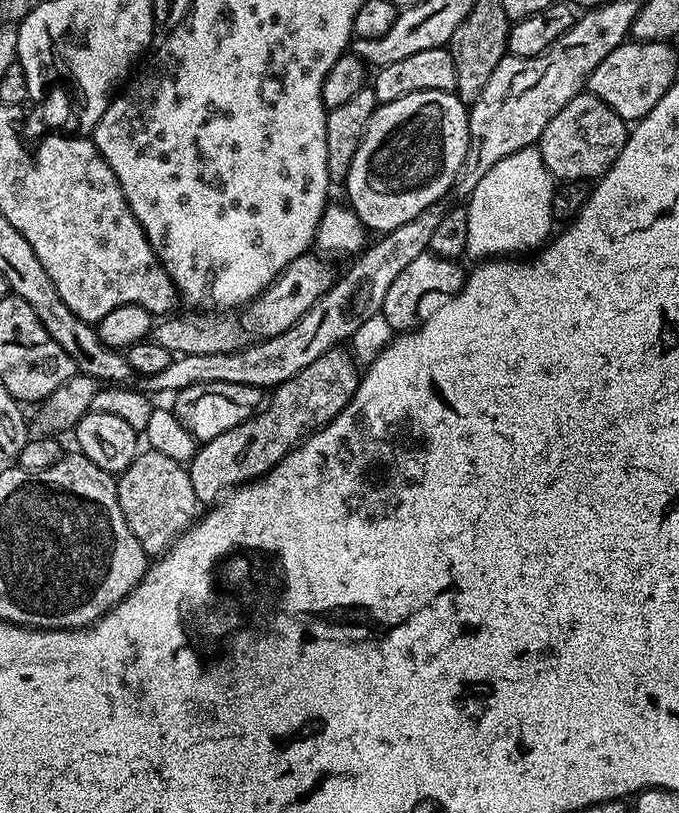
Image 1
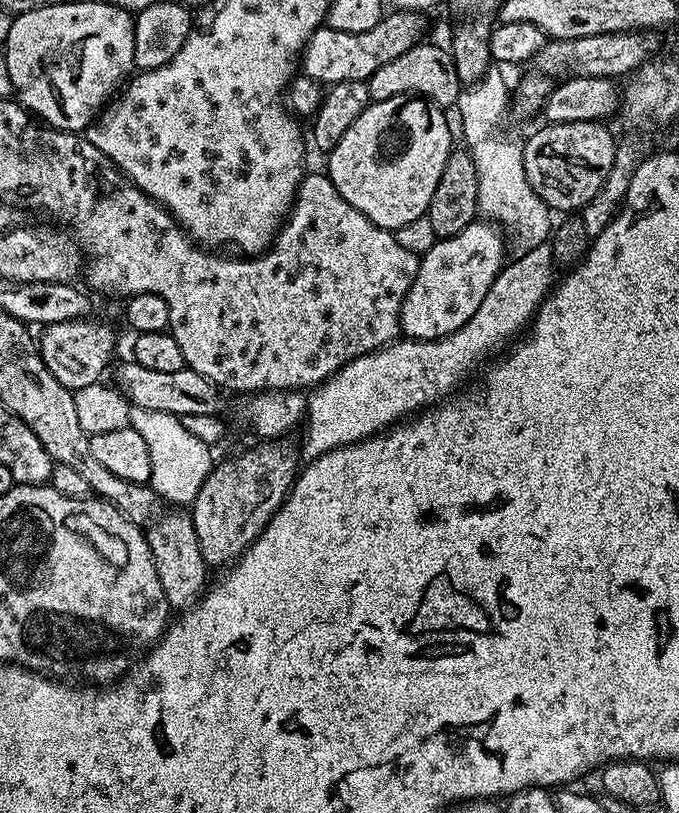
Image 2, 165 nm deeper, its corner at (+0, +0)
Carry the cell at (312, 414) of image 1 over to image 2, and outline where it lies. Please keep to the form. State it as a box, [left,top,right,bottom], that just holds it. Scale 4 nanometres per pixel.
[190,442,298,569]

